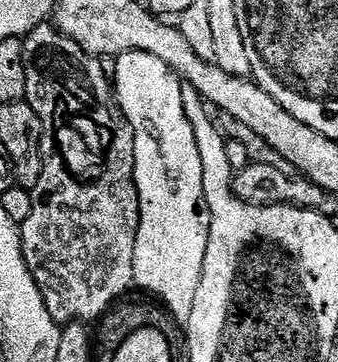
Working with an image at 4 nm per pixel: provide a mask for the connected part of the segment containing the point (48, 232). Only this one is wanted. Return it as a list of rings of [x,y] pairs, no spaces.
[[[55,27],[38,28],[24,38],[25,42],[25,66],[27,67],[27,91],[25,92],[29,106],[40,115],[42,122],[47,123],[45,134],[41,136],[41,158],[43,159],[43,171],[39,175],[39,183],[32,189],[33,206],[31,215],[20,226],[21,246],[25,252],[25,262],[29,264],[33,278],[37,280],[37,286],[41,294],[45,296],[47,309],[58,323],[90,323],[96,322],[105,316],[109,306],[114,301],[126,296],[134,288],[133,272],[135,271],[135,239],[141,222],[141,208],[139,207],[139,191],[135,183],[135,131],[133,122],[128,121],[125,112],[117,104],[114,86],[111,77],[105,74],[105,69],[98,58],[91,56],[87,51],[79,47],[67,35],[63,35]]]

